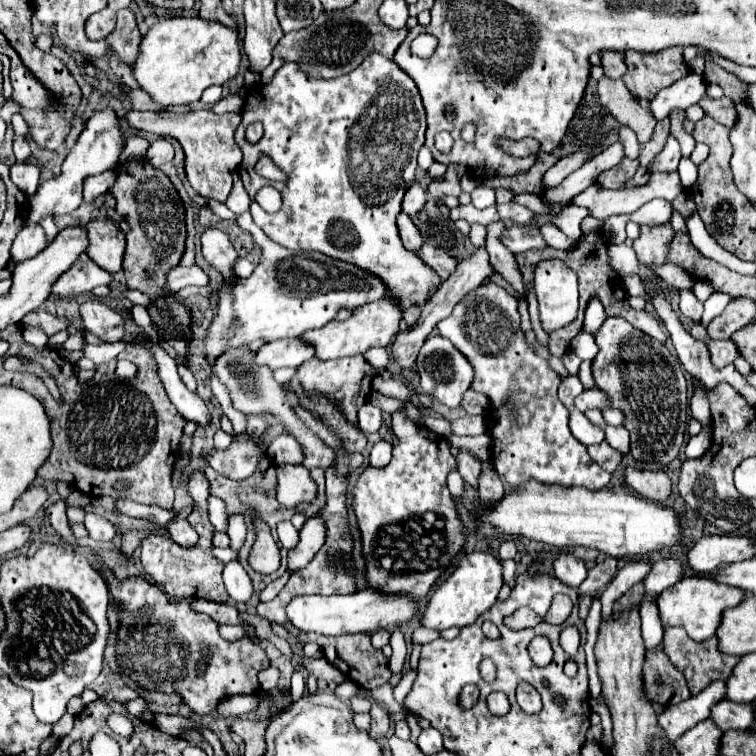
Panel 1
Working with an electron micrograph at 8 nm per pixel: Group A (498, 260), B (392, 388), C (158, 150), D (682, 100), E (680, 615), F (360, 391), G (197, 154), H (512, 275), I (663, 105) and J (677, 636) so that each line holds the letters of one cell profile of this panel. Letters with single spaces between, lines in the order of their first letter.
A H
B
C
D I
E
F
G
J

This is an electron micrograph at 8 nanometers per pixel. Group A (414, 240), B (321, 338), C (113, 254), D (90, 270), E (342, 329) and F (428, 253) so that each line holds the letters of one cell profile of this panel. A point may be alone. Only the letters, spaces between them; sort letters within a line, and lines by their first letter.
A
B E
C
D
F

